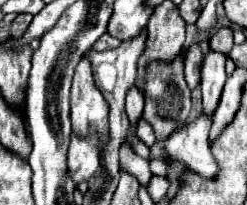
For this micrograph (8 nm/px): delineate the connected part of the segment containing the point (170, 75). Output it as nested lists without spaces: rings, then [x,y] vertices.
[[[176,58],[170,66],[162,66],[162,70],[150,70],[150,74],[146,74],[146,106],[142,118],[154,128],[158,140],[168,138],[176,128],[184,126],[190,114],[190,90],[182,78],[182,70],[184,60]]]

